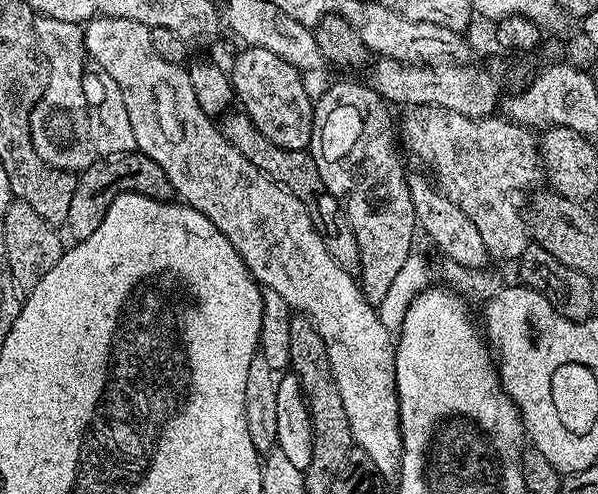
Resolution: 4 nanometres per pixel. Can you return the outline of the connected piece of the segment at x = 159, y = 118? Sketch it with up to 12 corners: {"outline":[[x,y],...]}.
{"outline":[[126,18],[84,23],[137,150],[319,332],[354,445],[400,471],[396,343],[307,208]]}

